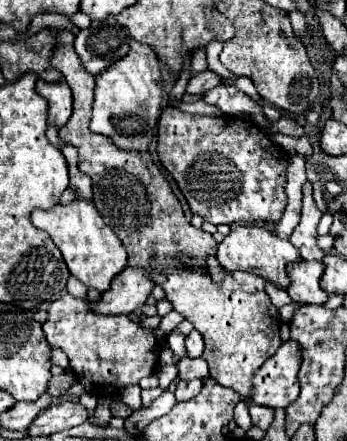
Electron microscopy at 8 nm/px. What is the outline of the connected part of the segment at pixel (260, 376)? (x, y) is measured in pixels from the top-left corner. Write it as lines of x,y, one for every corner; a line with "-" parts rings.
288,339
280,349
256,371
252,383
254,393
248,403
264,407
288,407
300,395
298,387
298,369
302,363
300,345
294,339

